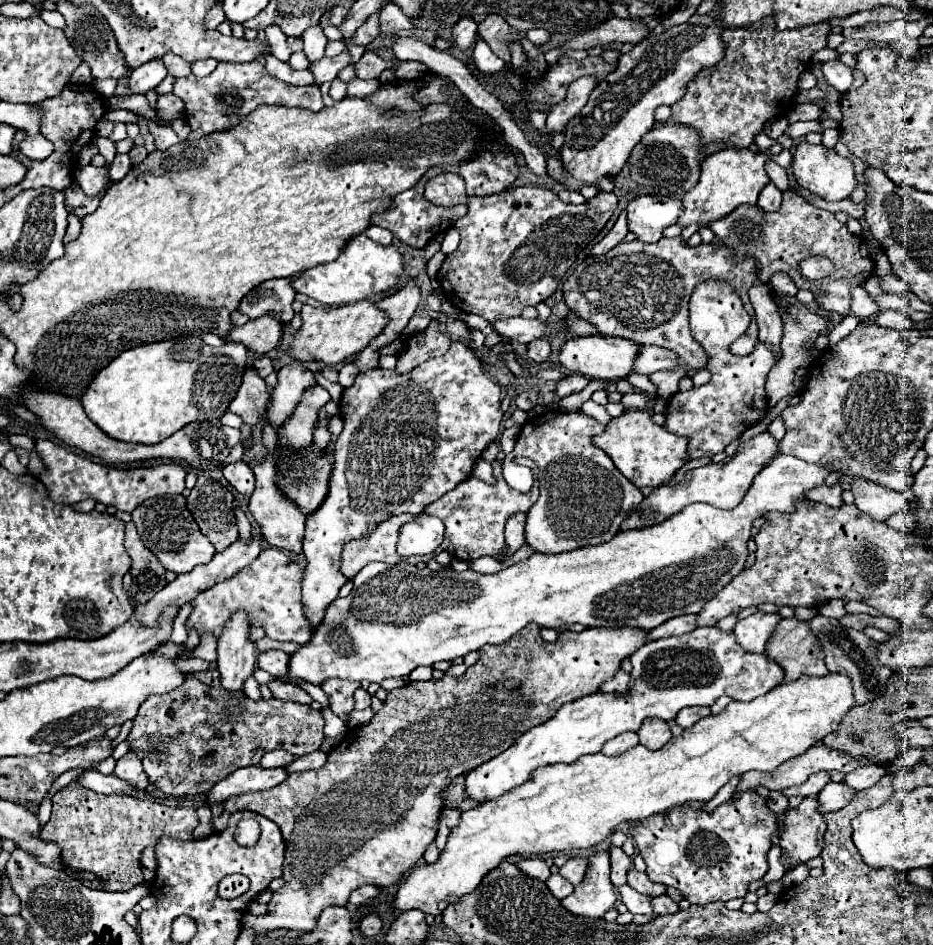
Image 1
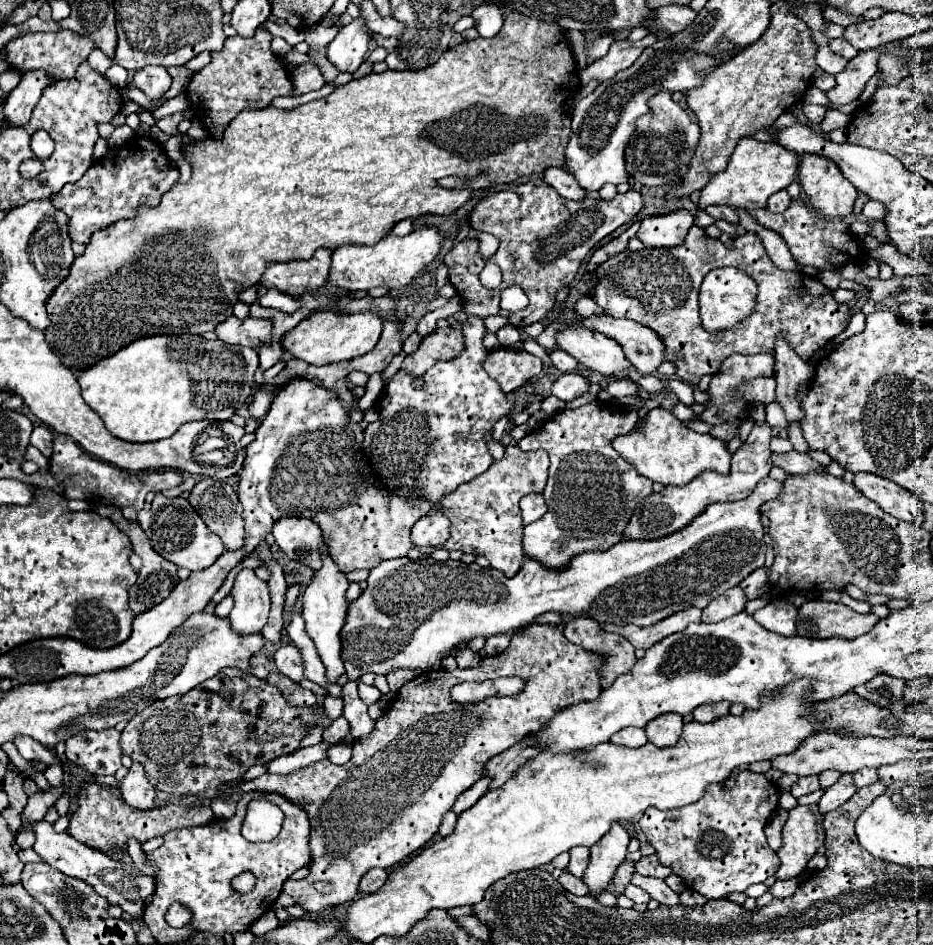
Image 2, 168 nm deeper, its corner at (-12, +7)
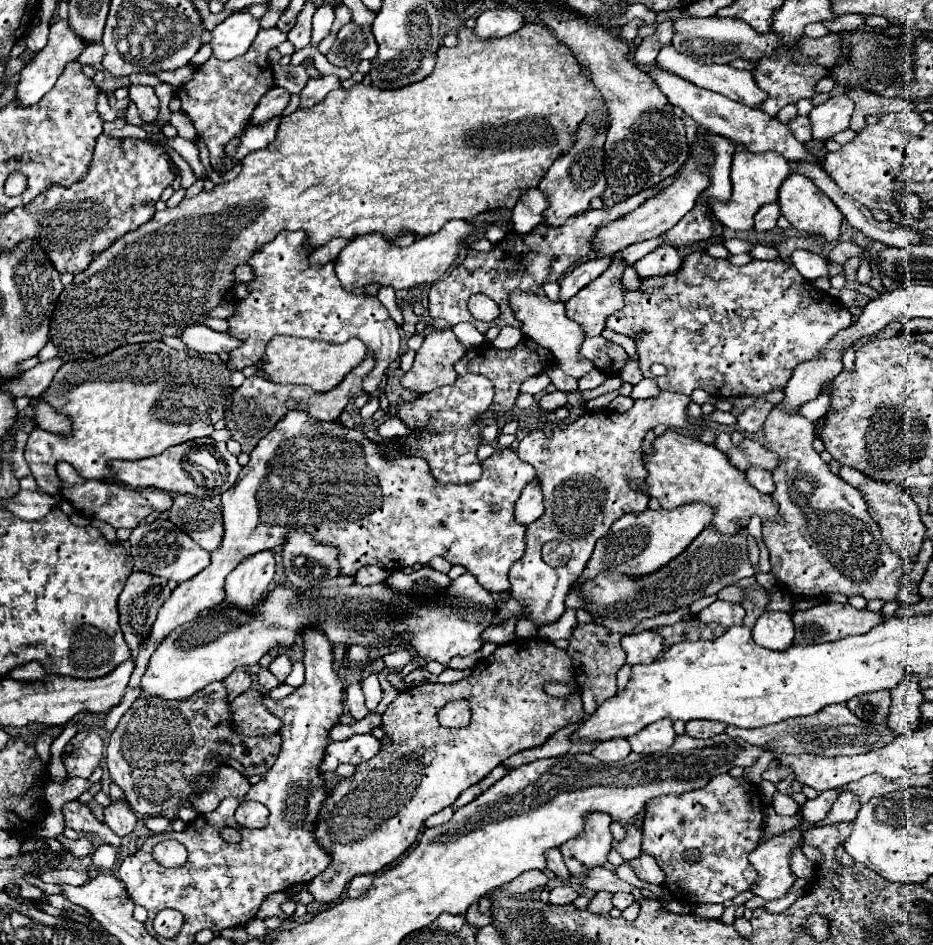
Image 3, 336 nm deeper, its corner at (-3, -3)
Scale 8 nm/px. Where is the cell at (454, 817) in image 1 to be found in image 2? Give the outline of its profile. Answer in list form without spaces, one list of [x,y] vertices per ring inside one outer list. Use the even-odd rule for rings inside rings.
[[[483,776],[479,782],[475,782],[469,790],[465,790],[459,798],[457,798],[457,802],[455,802],[455,806],[453,806],[453,812],[455,814],[461,814],[461,812],[465,812],[467,808],[471,808],[485,792],[487,792],[487,788],[489,788],[489,776]]]

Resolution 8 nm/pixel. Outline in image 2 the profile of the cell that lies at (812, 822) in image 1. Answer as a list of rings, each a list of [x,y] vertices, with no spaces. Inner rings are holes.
[[[797,806],[789,810],[789,818],[783,826],[783,844],[777,850],[781,866],[775,878],[797,878],[823,842],[825,838],[821,838],[819,816],[809,806]]]

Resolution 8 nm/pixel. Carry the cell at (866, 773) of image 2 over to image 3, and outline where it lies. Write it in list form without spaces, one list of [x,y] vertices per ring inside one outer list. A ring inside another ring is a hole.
[[[844,790],[844,792],[840,792],[838,800],[832,806],[832,812],[828,814],[826,820],[822,820],[822,824],[836,824],[836,822],[854,820],[858,814],[858,806],[860,806],[860,802],[856,800],[856,796],[852,796],[852,792],[848,792],[848,790]]]

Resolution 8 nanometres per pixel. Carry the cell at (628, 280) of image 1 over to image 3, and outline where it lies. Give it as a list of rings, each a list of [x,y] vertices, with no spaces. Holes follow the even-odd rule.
[[[696,250],[696,252],[690,252],[684,258],[680,270],[676,270],[674,274],[642,278],[640,280],[640,290],[628,290],[628,288],[624,288],[624,308],[614,312],[612,316],[608,316],[606,322],[608,322],[610,330],[614,330],[618,334],[626,334],[626,336],[630,336],[636,342],[640,364],[642,364],[642,374],[646,378],[652,378],[650,366],[654,362],[660,362],[660,364],[664,364],[668,368],[666,376],[654,376],[654,380],[660,386],[660,390],[680,392],[680,394],[690,396],[692,390],[702,388],[702,390],[706,390],[708,394],[712,394],[716,398],[732,398],[732,396],[756,396],[756,394],[764,394],[764,392],[784,390],[788,380],[790,380],[790,376],[792,376],[792,370],[798,364],[802,364],[804,360],[816,358],[828,346],[828,340],[832,340],[832,336],[836,336],[836,332],[852,326],[852,314],[842,306],[840,300],[832,298],[828,292],[818,290],[812,282],[804,280],[794,266],[788,266],[782,260],[772,260],[772,262],[768,262],[768,260],[750,260],[746,266],[732,266],[728,260],[708,258],[706,252],[698,252]]]

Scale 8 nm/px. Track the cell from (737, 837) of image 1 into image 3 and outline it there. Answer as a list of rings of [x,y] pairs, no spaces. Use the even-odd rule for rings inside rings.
[[[730,774],[714,776],[704,788],[684,796],[650,800],[642,820],[642,852],[656,858],[664,870],[664,888],[688,906],[728,902],[758,882],[748,854],[762,836],[762,800],[758,786]]]

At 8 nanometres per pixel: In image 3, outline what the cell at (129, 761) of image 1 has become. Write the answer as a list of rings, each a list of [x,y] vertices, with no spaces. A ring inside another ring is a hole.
[[[122,798],[104,808],[104,822],[110,826],[112,832],[116,832],[120,838],[124,838],[126,834],[130,834],[136,828],[138,816],[132,812],[132,808],[128,808],[128,802]]]

